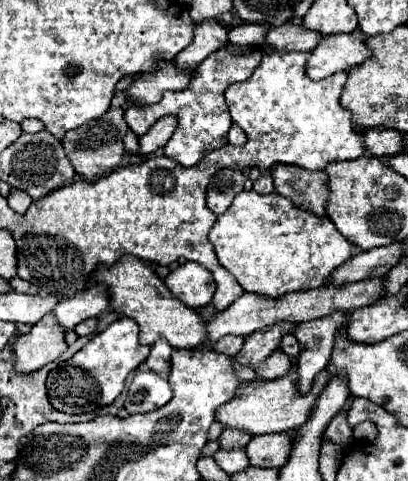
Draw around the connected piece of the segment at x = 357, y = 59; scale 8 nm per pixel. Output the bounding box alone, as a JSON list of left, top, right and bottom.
[307,34,371,80]

